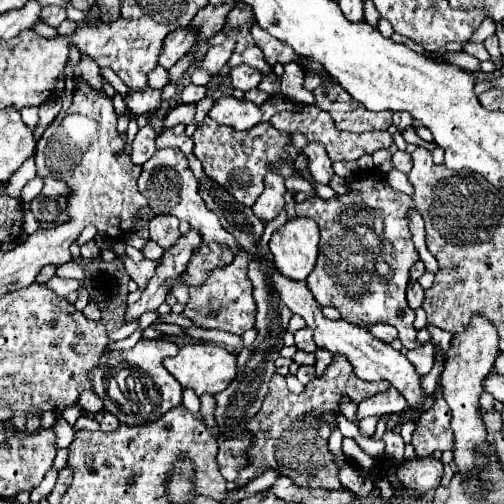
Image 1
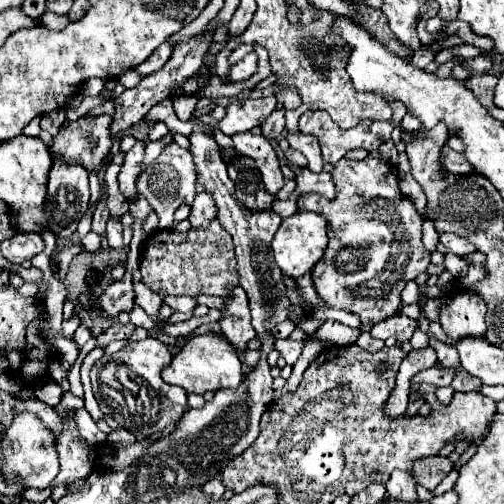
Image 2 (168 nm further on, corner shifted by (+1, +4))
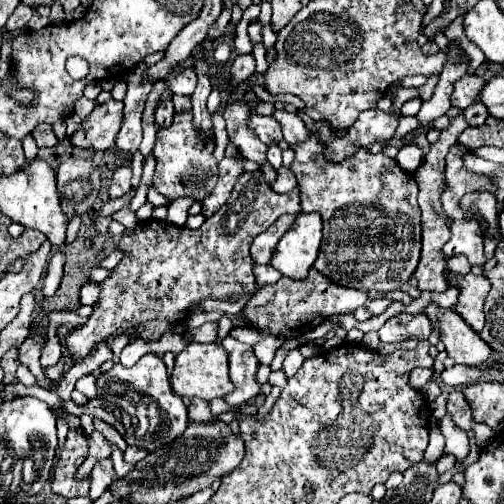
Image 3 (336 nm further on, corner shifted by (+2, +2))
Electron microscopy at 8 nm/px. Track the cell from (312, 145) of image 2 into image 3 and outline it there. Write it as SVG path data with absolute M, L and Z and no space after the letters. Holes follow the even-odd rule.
M275 110L273 117L283 128L283 136L287 140L287 144L295 144L299 140L305 140L309 136L303 120L297 114L289 114L289 112Z

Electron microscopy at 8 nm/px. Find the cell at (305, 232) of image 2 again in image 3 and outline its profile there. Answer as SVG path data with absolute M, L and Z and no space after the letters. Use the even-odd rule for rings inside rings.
M317 212L295 216L293 226L283 234L273 254L271 266L283 276L303 280L317 260L321 246L321 216Z

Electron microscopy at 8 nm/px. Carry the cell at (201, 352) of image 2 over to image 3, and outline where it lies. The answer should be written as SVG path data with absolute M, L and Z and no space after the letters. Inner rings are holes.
M191 342L181 354L175 356L175 368L171 374L171 388L181 398L197 396L203 400L213 400L217 396L229 394L233 390L233 384L229 380L227 352L223 352L223 346L217 342L213 342L213 344Z

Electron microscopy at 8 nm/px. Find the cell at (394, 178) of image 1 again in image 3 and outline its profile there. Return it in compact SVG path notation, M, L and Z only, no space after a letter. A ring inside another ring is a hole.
M465 274L461 278L461 296L459 302L455 304L455 312L459 312L459 316L463 316L463 320L471 326L471 328L483 328L485 324L485 314L483 314L483 304L485 298L489 294L491 282L487 276L475 276L475 274Z

